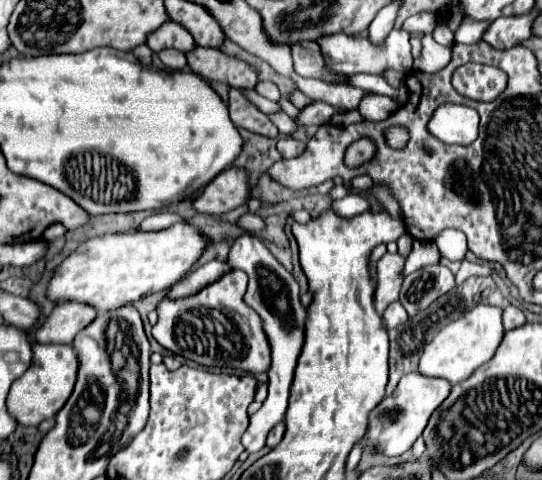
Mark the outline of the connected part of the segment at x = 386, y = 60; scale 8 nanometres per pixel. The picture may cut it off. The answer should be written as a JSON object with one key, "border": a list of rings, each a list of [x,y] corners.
{"border":[[[392,29],[390,35],[384,39],[384,43],[374,45],[368,37],[352,37],[346,33],[336,33],[324,39],[318,39],[318,45],[322,47],[324,59],[328,63],[328,69],[334,73],[354,75],[354,73],[376,73],[382,75],[388,69],[410,73],[412,71],[412,53],[410,53],[410,35],[406,31]]]}

